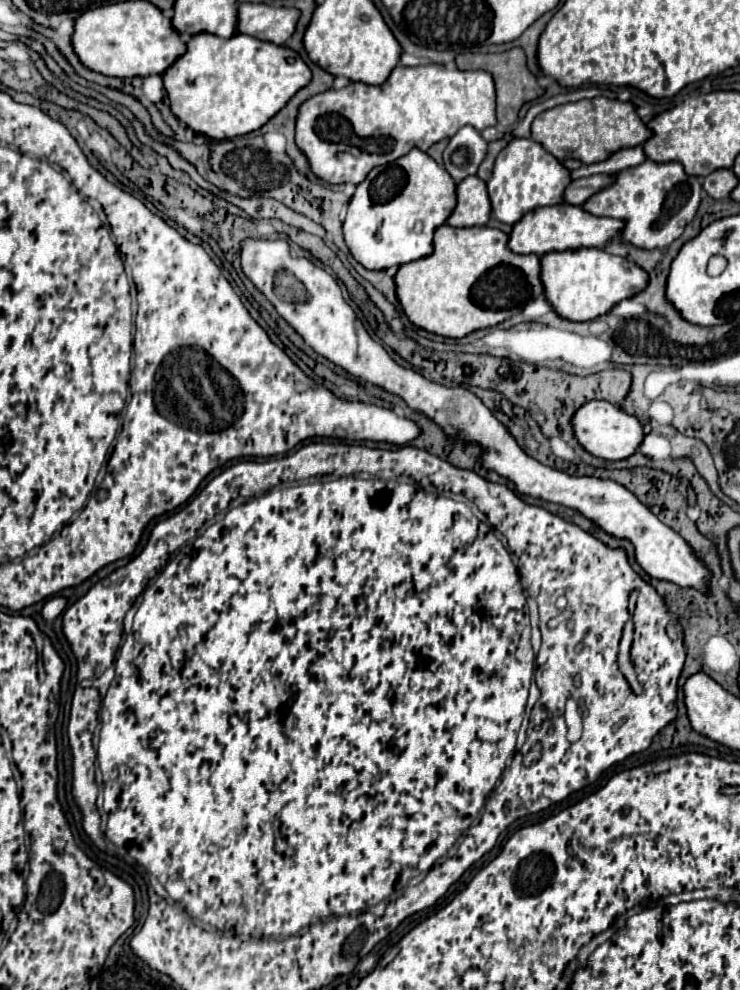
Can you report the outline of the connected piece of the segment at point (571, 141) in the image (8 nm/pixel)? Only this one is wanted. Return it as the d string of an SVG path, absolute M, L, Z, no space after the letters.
M596 96L592 100L568 102L554 106L542 114L538 114L532 122L532 138L542 144L554 158L566 160L582 160L584 164L594 164L606 160L612 152L628 146L636 146L646 142L652 136L648 128L644 128L638 118L634 106L630 102L610 100L606 96Z

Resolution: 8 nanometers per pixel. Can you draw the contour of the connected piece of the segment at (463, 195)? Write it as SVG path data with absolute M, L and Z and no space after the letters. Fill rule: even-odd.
M468 176L456 184L458 204L446 220L448 226L484 226L490 218L490 200L486 192L486 182L478 176Z

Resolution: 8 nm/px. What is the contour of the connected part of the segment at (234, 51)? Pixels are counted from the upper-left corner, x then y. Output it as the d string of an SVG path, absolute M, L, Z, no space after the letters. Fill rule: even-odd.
M196 34L186 44L186 52L162 74L172 114L210 140L226 140L258 130L310 78L310 68L296 52L246 34L234 34L228 40L214 34Z

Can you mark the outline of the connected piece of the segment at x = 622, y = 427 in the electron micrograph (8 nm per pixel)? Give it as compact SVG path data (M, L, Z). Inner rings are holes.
M590 400L574 412L570 418L570 424L574 428L574 438L580 442L580 446L590 452L592 456L604 458L604 460L622 460L636 452L638 444L642 442L644 430L642 424L636 420L636 416L626 414L622 408L606 402L606 400Z

